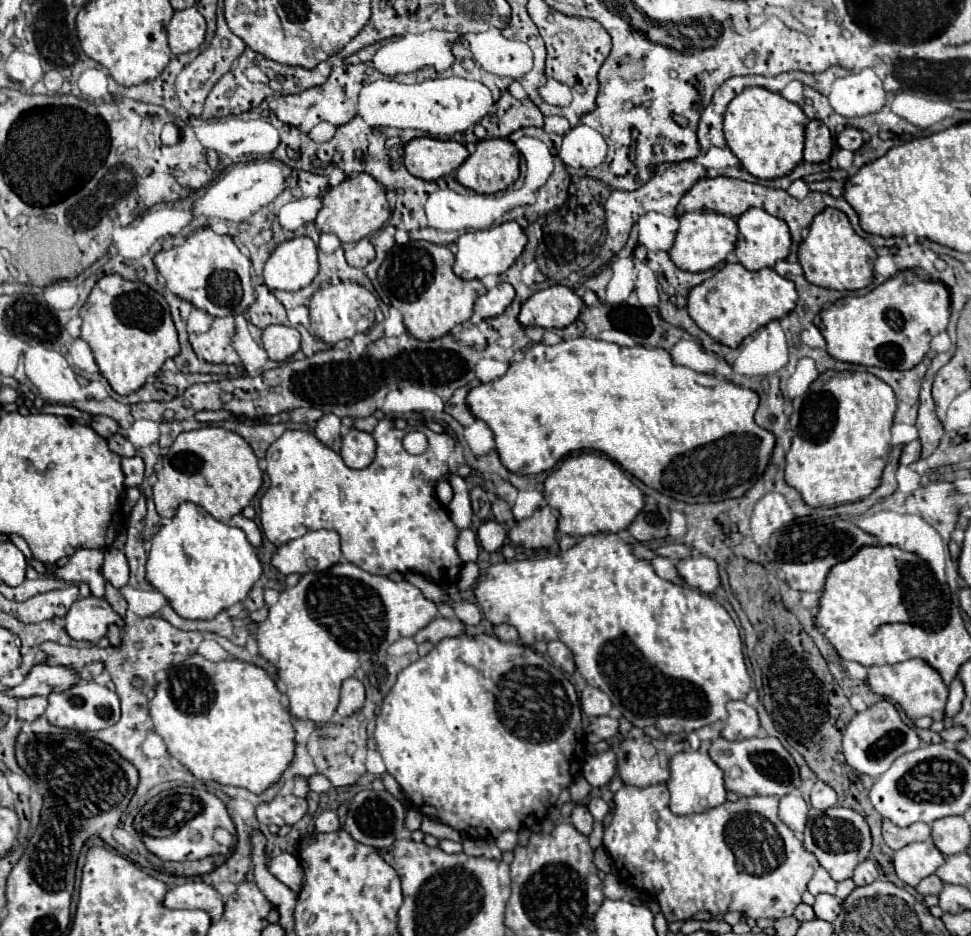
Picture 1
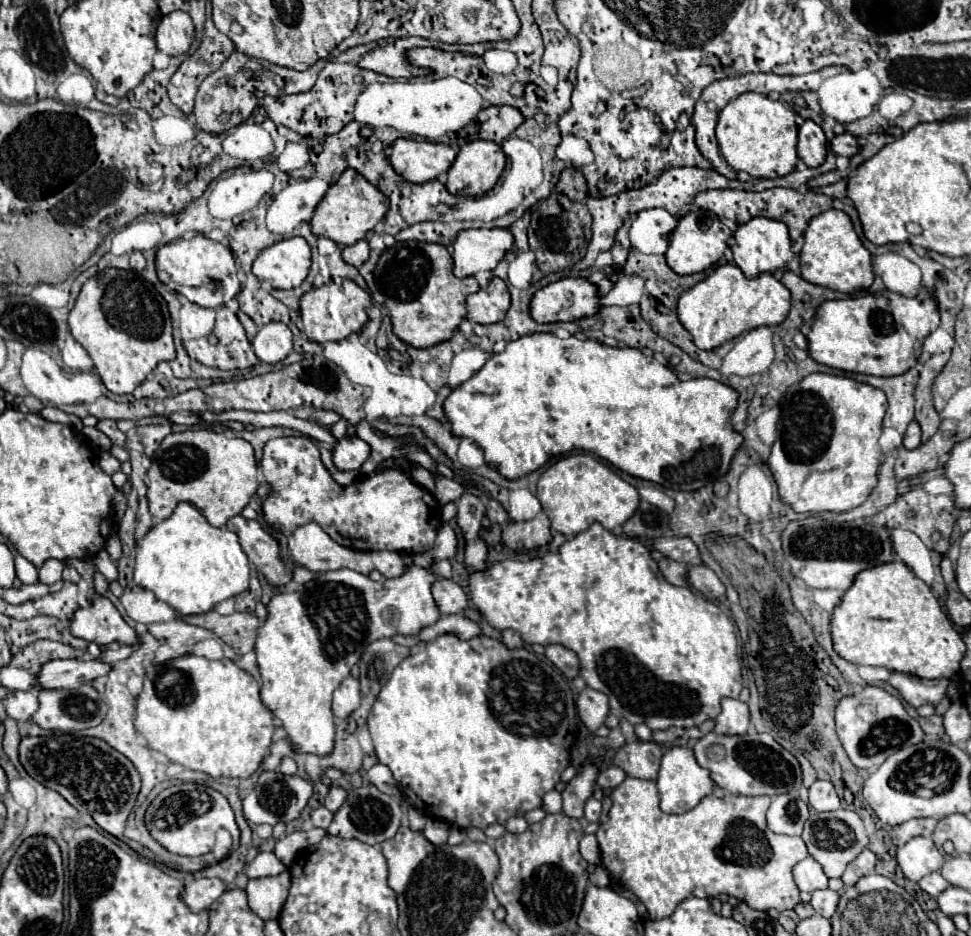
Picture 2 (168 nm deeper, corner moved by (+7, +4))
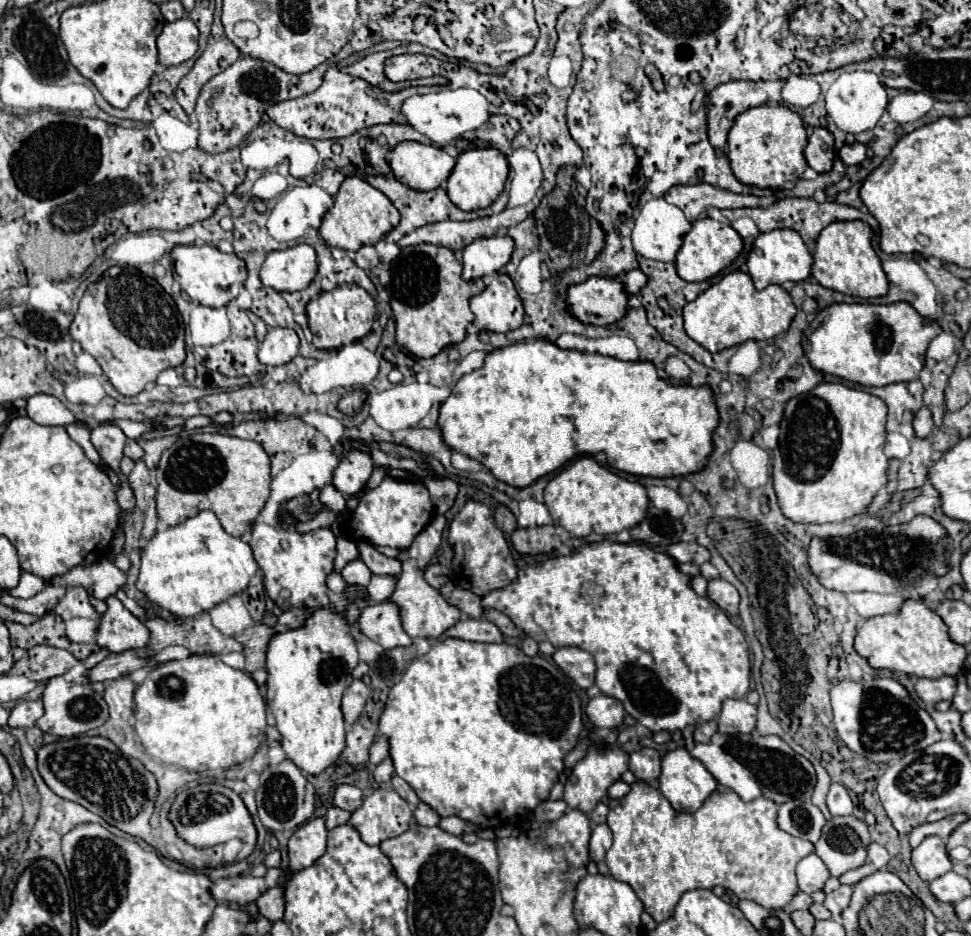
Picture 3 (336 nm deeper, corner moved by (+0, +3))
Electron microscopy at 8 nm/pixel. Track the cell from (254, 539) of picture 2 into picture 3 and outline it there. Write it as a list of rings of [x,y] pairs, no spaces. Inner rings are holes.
[[[253,522],[249,546],[255,554],[259,568],[263,570],[265,590],[267,590],[269,598],[279,608],[289,608],[289,606],[301,608],[305,604],[305,608],[309,612],[315,608],[329,606],[331,602],[327,598],[325,576],[333,570],[333,560],[337,554],[335,542],[337,542],[337,536],[331,532],[331,528],[319,528],[319,530],[307,532],[307,534],[297,534],[297,532],[289,532],[281,526]],[[285,540],[287,540],[287,550],[283,548]]]

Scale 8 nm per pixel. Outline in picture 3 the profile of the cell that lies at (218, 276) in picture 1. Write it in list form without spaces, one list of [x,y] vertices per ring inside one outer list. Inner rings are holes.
[[[209,244],[175,246],[171,250],[171,260],[173,260],[175,276],[177,276],[175,280],[179,282],[181,290],[185,290],[193,302],[199,302],[199,304],[211,306],[211,308],[223,308],[231,300],[235,300],[245,278],[247,278],[245,264],[239,256],[225,254],[225,252],[221,252]]]

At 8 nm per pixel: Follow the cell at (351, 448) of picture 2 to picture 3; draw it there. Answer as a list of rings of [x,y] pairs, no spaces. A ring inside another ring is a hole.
[[[349,450],[339,466],[335,468],[333,484],[343,494],[357,494],[369,480],[373,472],[373,460],[369,452],[363,450]]]

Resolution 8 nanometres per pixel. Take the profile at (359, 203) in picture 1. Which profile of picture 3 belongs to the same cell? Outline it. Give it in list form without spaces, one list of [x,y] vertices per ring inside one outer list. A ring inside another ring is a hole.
[[[349,176],[335,194],[333,208],[323,216],[319,234],[327,242],[327,246],[355,252],[365,244],[377,244],[397,224],[399,224],[399,212],[391,204],[391,200],[383,192],[367,184],[363,178]]]

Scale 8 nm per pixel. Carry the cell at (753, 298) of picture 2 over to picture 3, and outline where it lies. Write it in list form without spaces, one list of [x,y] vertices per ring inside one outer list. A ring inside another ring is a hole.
[[[729,272],[717,284],[709,286],[703,294],[699,294],[693,302],[683,308],[685,318],[685,332],[699,342],[709,352],[719,352],[741,344],[745,340],[769,340],[783,334],[793,316],[795,304],[791,296],[779,286],[771,284],[763,290],[753,286],[753,280],[745,272]]]

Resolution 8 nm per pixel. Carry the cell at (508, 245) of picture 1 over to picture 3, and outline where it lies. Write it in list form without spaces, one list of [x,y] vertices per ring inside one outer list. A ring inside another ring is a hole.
[[[509,236],[477,238],[463,248],[463,280],[483,278],[499,272],[513,254],[515,242]]]

